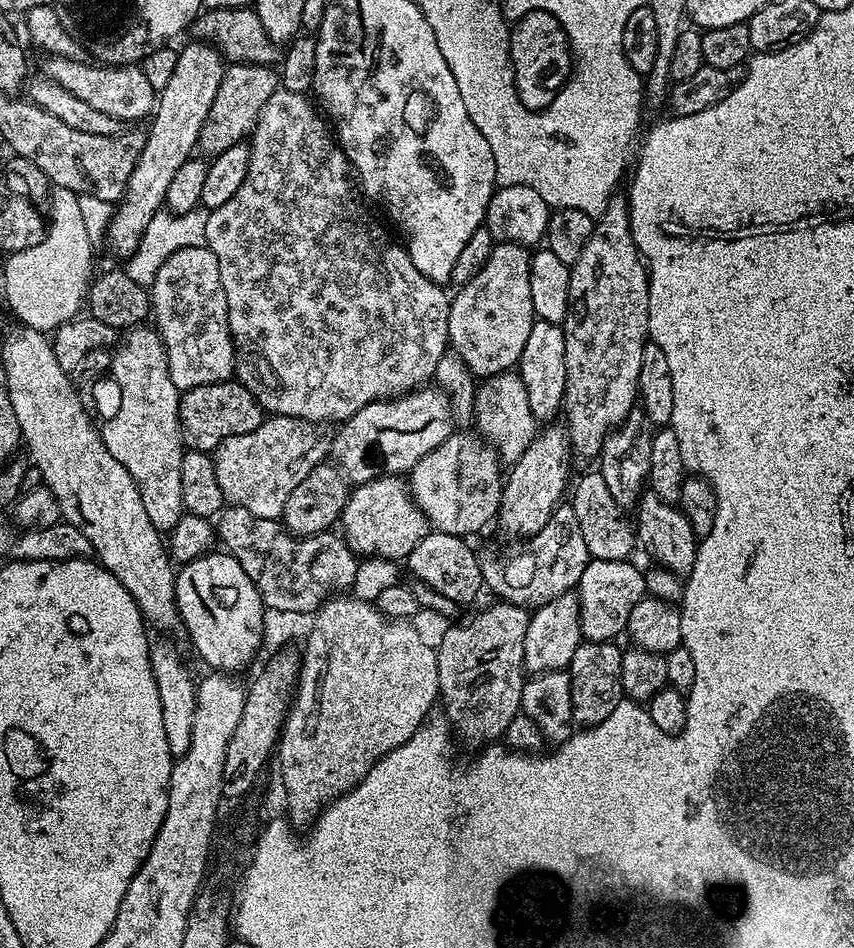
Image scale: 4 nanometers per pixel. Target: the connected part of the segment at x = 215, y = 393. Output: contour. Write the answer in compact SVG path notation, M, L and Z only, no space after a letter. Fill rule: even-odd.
M235 378L210 386L194 386L180 398L180 434L185 445L198 452L211 453L226 438L234 438L234 434L250 434L265 419L263 406Z

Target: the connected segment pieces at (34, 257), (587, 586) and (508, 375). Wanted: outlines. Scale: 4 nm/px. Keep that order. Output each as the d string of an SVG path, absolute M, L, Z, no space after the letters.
M53 187L47 204L50 215L42 242L38 242L38 246L30 246L30 250L11 253L5 259L8 261L4 264L4 296L23 327L52 334L66 321L81 315L90 283L88 274L92 270L94 241L90 234L86 234L77 193Z
M589 559L586 570L582 570L582 578L578 585L580 598L580 635L584 640L593 640L603 644L615 641L616 635L623 633L630 622L630 614L638 602L645 599L644 574L628 560L593 560Z
M516 370L487 377L476 389L473 413L475 431L496 449L497 456L504 462L515 462L522 458L538 434L538 421L526 399L526 386L522 386L522 378Z

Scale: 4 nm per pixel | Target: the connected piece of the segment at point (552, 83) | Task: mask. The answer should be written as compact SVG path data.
M531 12L515 21L509 38L512 73L516 79L516 92L529 110L539 110L552 101L554 93L564 87L573 67L574 57L564 28L554 14Z

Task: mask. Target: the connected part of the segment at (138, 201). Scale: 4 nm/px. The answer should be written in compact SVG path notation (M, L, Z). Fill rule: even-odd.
M207 42L195 43L177 51L178 66L174 66L169 84L158 93L156 111L150 117L149 128L146 128L142 154L134 166L134 174L128 179L124 199L115 205L112 221L108 224L106 244L121 258L135 252L150 218L165 207L164 199L166 190L170 190L170 181L182 162L193 159L202 122L206 122L206 114L210 114L210 106L214 103L214 94L218 94L218 86L222 86L226 67L224 57Z

